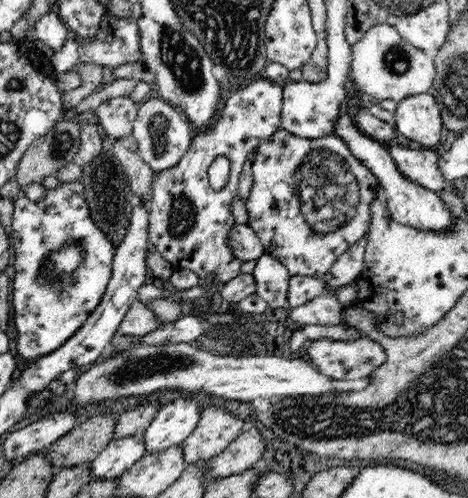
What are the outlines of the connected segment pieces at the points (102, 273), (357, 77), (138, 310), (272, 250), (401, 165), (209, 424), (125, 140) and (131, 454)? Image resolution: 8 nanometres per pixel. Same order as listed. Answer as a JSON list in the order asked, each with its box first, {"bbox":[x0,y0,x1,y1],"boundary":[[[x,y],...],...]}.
[{"bbox":[10,182,115,363],"boundary":[[[80,182],[60,183],[55,189],[49,190],[39,203],[32,202],[24,194],[18,196],[10,243],[14,248],[15,271],[11,274],[11,280],[13,324],[17,332],[16,353],[29,363],[36,362],[72,338],[99,305],[111,279],[115,245],[92,220],[84,199],[84,187]]]},{"bbox":[350,23,433,102],"boundary":[[[383,23],[370,28],[351,49],[350,78],[358,84],[360,90],[378,100],[400,102],[409,96],[427,93],[433,85],[433,58],[402,38],[392,25]]]},{"bbox":[117,299,166,337],"boundary":[[[136,299],[131,309],[127,312],[127,315],[122,319],[117,334],[128,337],[143,337],[165,327],[165,324],[166,321],[162,321],[154,311],[142,305]]]},{"bbox":[245,128,382,279],"boundary":[[[280,128],[266,142],[258,145],[258,148],[252,154],[251,168],[253,185],[250,196],[245,202],[248,212],[247,225],[258,235],[258,238],[264,245],[265,253],[277,258],[289,270],[291,276],[299,274],[300,276],[310,276],[317,279],[322,278],[341,254],[344,254],[349,248],[352,248],[362,237],[366,237],[371,225],[372,201],[382,197],[382,188],[379,183],[379,178],[376,178],[376,175],[372,174],[372,172],[368,170],[368,167],[352,154],[346,142],[336,134],[324,138],[309,139],[296,136]]]},{"bbox":[388,142,451,193],"boundary":[[[395,142],[388,144],[388,149],[398,171],[409,181],[437,193],[451,189],[451,183],[440,169],[440,154],[436,150],[409,149]]]},{"bbox":[180,409,243,465],"boundary":[[[223,409],[202,410],[196,429],[180,445],[184,462],[189,465],[214,458],[242,433],[243,425],[242,419]]]},{"bbox":[112,135,154,204],"boundary":[[[133,135],[114,138],[112,152],[118,158],[120,166],[130,178],[130,186],[140,200],[148,204],[150,200],[150,186],[154,173],[149,164],[146,164],[138,152],[137,142]]]},{"bbox":[90,437,145,480],"boundary":[[[134,437],[113,439],[90,462],[90,480],[118,479],[145,454],[143,441]]]}]

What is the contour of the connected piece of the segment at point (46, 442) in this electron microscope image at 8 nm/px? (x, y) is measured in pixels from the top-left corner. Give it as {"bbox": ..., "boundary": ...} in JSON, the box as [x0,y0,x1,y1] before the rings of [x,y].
{"bbox":[3,411,81,464],"boundary":[[[69,411],[47,415],[22,430],[10,433],[3,444],[3,456],[18,464],[33,454],[44,452],[56,439],[72,430],[77,421],[81,420]]]}

